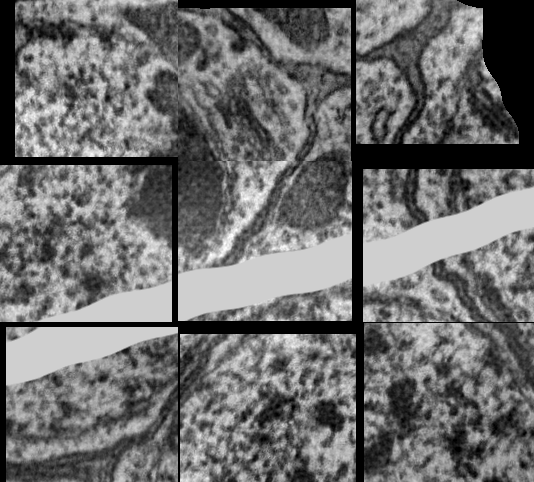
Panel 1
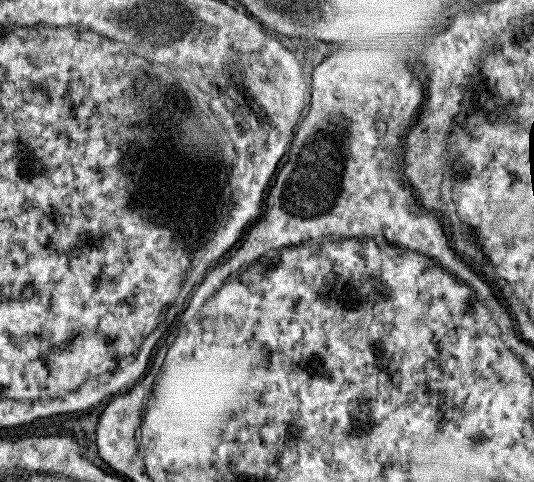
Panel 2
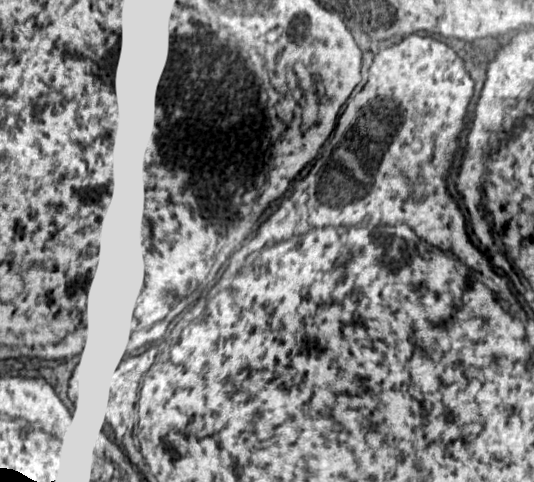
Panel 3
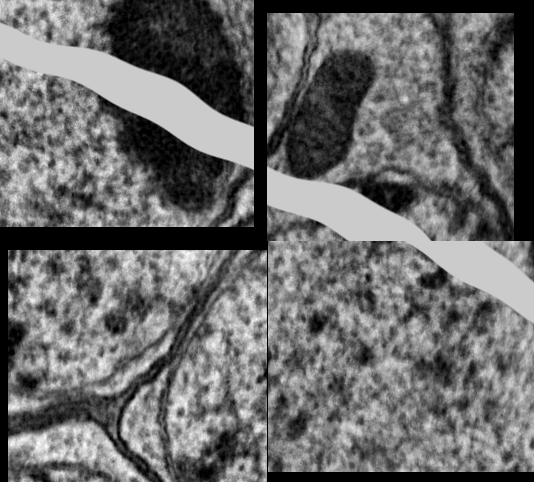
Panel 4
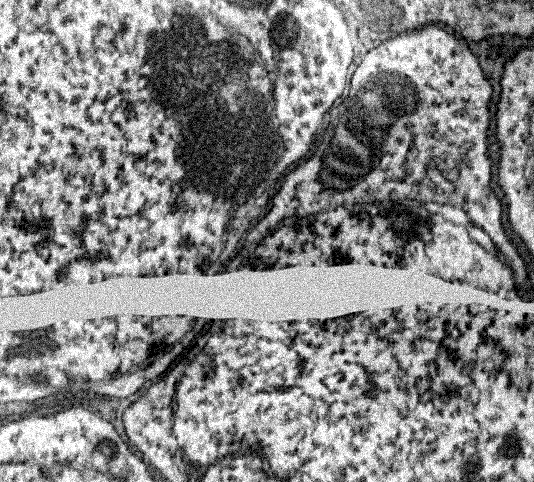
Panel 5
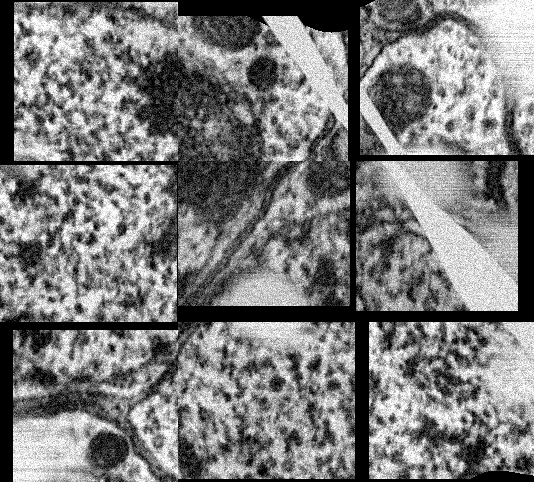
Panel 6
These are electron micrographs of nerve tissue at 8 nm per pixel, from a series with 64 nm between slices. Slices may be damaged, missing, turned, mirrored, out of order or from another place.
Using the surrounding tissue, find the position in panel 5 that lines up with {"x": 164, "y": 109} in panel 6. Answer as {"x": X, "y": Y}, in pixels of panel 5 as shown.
{"x": 165, "y": 82}

